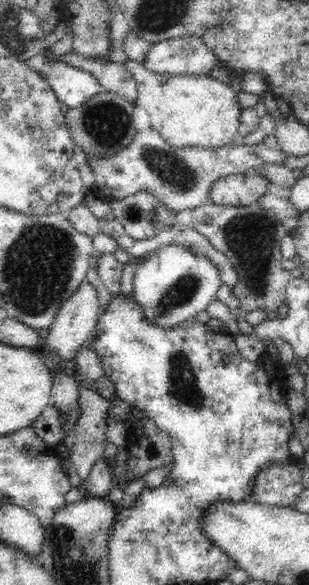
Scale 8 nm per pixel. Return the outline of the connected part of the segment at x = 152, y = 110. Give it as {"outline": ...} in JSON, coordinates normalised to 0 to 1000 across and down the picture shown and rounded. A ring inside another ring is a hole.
{"outline":[[[414,101],[401,116],[434,128],[447,164],[434,174],[485,197],[489,221],[570,255],[647,251],[706,255],[773,241],[783,179],[764,168],[757,147],[693,137],[676,128],[511,126],[485,123],[447,104]]]}

